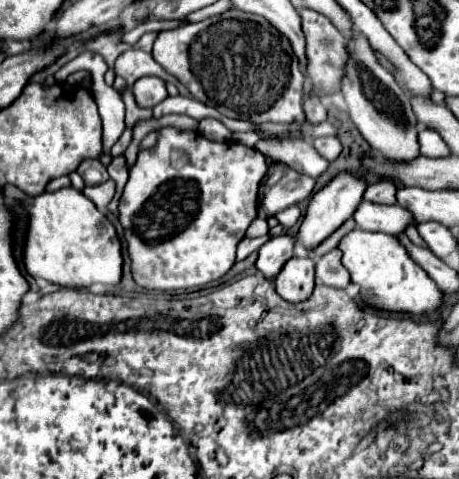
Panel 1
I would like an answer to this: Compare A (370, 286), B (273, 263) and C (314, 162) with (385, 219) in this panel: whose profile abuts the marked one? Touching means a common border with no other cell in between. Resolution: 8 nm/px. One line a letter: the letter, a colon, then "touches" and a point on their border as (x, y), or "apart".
A: touches (375, 231)
B: apart
C: apart

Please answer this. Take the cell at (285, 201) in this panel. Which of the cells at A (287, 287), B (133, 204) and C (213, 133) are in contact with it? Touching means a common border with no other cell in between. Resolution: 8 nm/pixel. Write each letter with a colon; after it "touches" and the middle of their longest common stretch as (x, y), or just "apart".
A: apart
B: touches (256, 203)
C: apart

